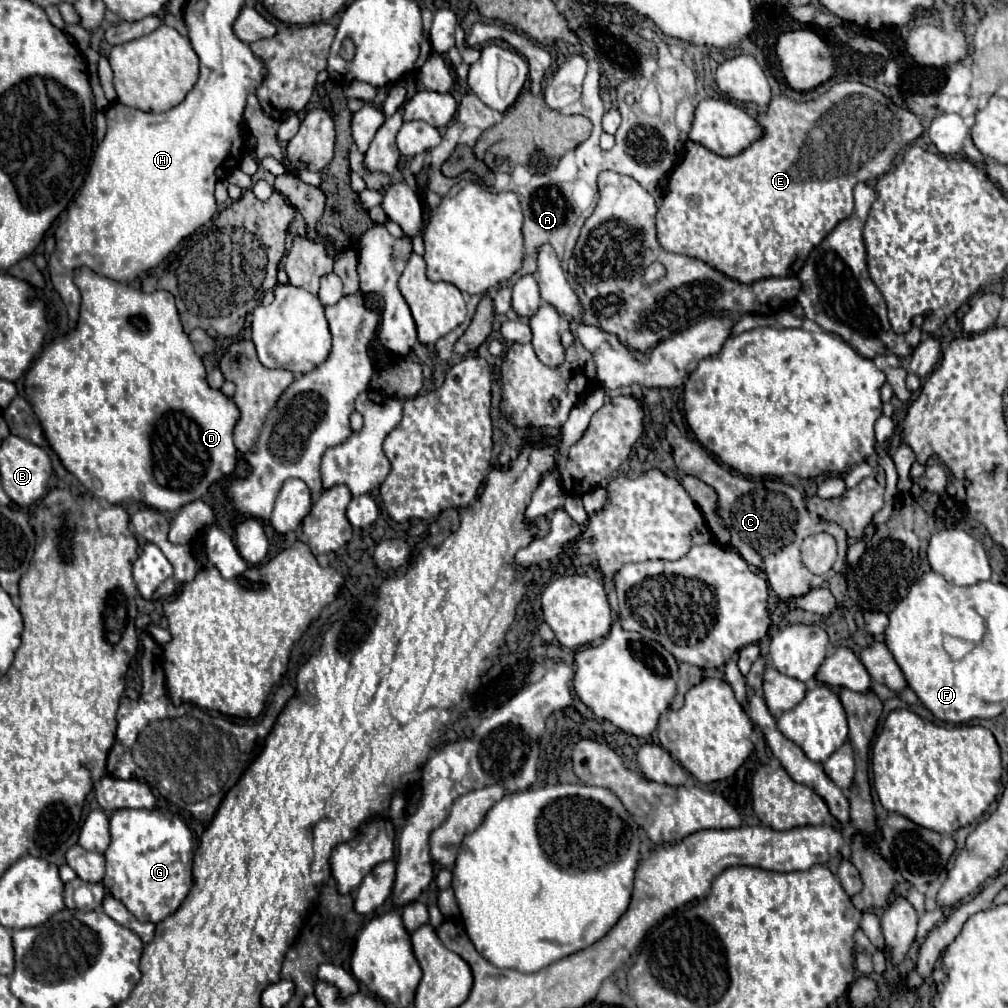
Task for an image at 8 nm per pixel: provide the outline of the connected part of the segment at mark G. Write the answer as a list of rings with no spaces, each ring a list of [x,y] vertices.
[[[162,808],[150,810],[116,810],[110,818],[110,836],[112,842],[106,856],[106,876],[102,880],[108,894],[120,900],[140,922],[160,922],[170,916],[186,898],[192,886],[192,832],[188,826],[174,814]]]

